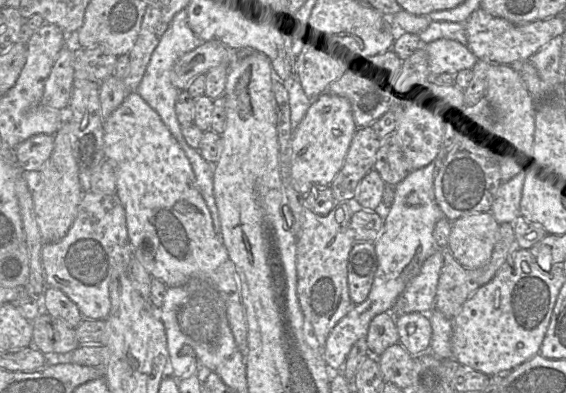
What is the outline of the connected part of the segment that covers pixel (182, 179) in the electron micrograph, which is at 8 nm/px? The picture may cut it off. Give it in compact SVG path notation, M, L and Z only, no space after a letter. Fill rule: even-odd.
M132 91L127 94L122 104L104 120L104 152L106 159L113 162L116 176L116 194L119 197L126 213L127 232L134 256L140 261L147 272L153 277L163 281L167 287L184 285L191 278L207 278L220 293L226 307L227 319L235 342L242 352L247 348L247 323L244 307L239 295L239 282L234 263L230 259L227 249L221 241L220 235L216 233L210 211L196 186L195 175L188 157L178 144L168 127L164 124L158 113L137 93Z

